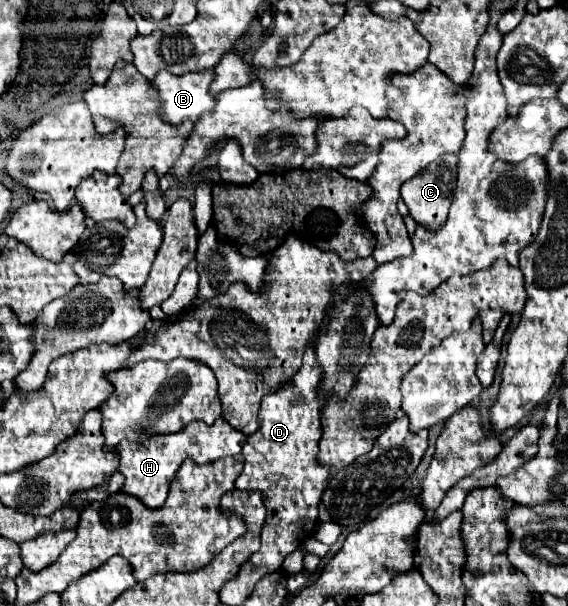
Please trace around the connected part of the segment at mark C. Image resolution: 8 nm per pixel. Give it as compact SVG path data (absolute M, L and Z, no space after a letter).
M449 156L449 158L435 160L433 164L427 166L427 170L421 170L401 186L401 198L407 204L409 214L417 224L427 226L431 230L443 226L455 192L455 178L457 178L457 156Z

